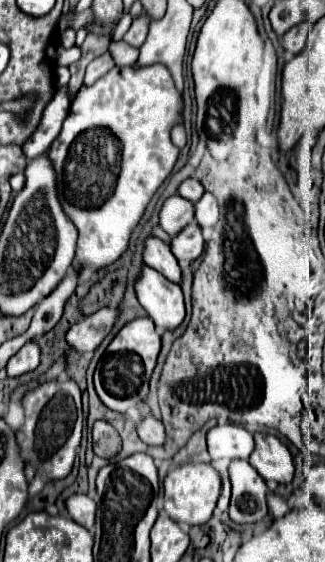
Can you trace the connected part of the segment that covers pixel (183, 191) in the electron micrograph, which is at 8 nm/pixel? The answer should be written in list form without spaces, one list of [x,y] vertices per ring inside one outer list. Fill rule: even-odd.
[[[188,178],[188,180],[184,180],[184,182],[180,184],[178,194],[180,194],[182,198],[190,200],[190,202],[198,202],[198,198],[202,198],[202,194],[204,194],[204,188],[202,188],[202,184],[200,184],[198,180]]]

